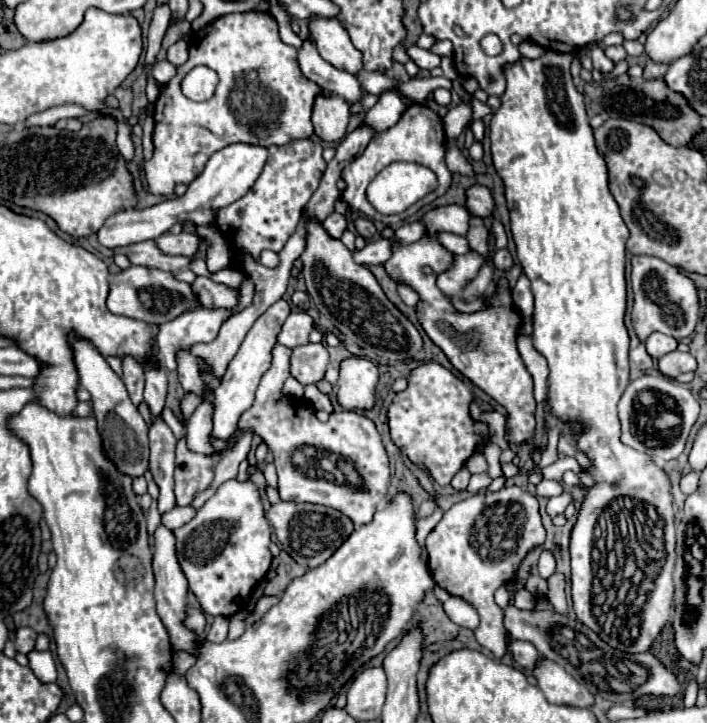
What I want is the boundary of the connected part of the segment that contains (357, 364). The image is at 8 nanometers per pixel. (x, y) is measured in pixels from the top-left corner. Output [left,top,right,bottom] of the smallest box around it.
[337,357,379,411]

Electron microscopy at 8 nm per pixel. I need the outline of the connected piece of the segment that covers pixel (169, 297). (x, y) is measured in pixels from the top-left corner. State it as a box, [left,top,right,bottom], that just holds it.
[107,265,197,325]

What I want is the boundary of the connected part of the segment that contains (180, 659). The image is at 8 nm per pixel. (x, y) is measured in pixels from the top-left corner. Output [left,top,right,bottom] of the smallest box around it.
[173,651,195,675]

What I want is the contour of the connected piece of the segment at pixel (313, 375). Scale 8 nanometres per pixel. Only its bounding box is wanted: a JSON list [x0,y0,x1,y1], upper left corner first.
[291,343,329,383]

